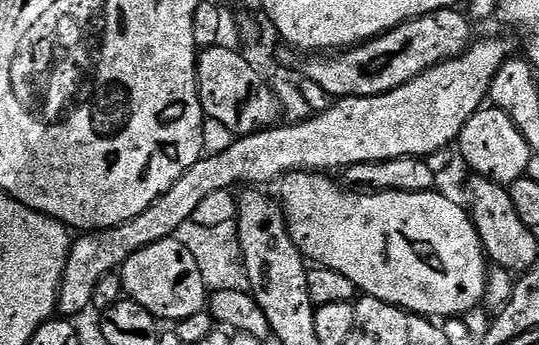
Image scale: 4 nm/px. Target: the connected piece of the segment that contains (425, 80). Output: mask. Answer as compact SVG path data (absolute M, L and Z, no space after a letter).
M478 39L459 58L444 60L442 64L431 66L431 70L407 82L407 86L399 86L399 90L391 90L382 96L334 99L330 103L333 105L326 112L319 113L318 116L313 114L308 119L297 123L281 122L276 126L263 128L259 132L252 132L249 136L238 136L223 153L213 157L202 156L191 166L191 169L184 172L183 177L179 178L171 189L157 198L155 202L151 202L151 206L147 206L143 214L135 214L135 218L119 226L105 228L101 232L78 235L70 243L69 256L65 259L65 271L61 274L61 285L57 293L56 307L60 315L73 318L76 312L83 311L85 307L88 309L92 305L93 288L96 287L98 281L104 276L116 273L118 268L125 263L125 259L143 246L172 237L181 224L192 219L193 212L202 198L215 191L232 189L233 184L265 186L261 184L269 184L273 179L274 183L286 172L294 170L329 174L334 171L332 168L344 170L363 162L383 162L404 156L433 158L436 152L443 151L448 144L452 145L456 141L461 135L463 126L467 126L469 119L489 100L491 82L510 56L507 41Z

